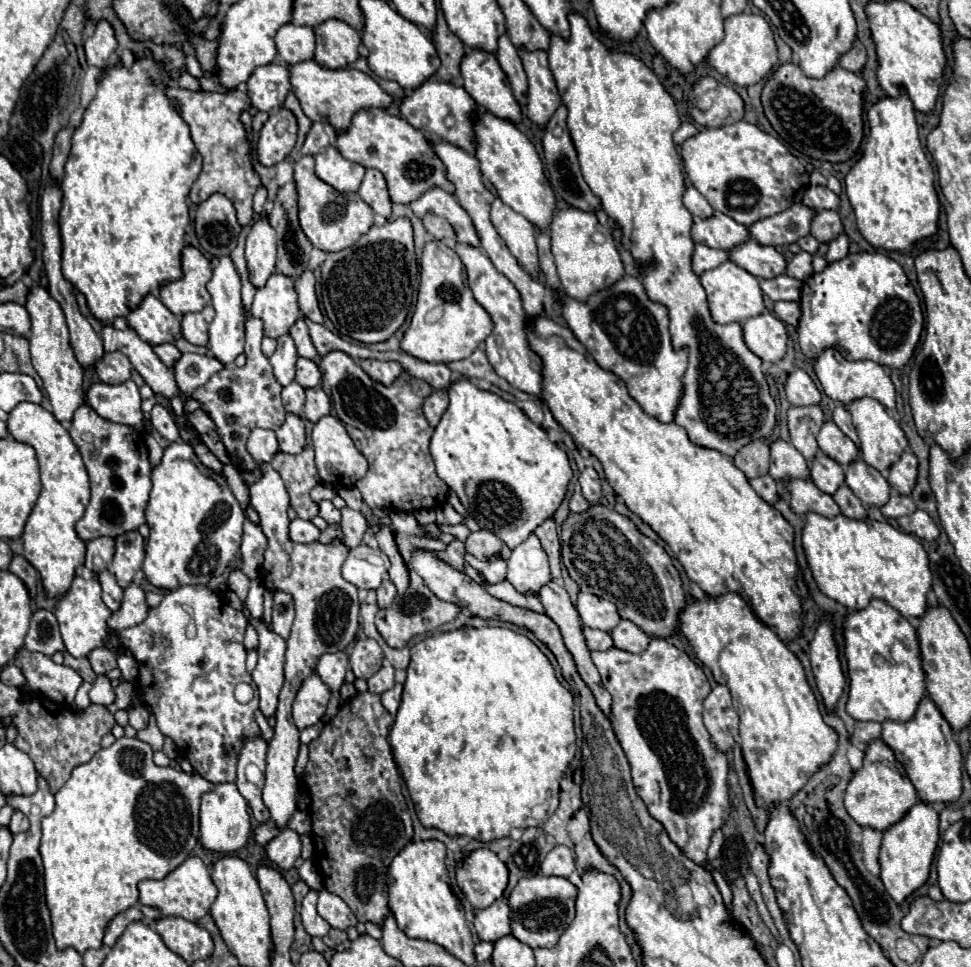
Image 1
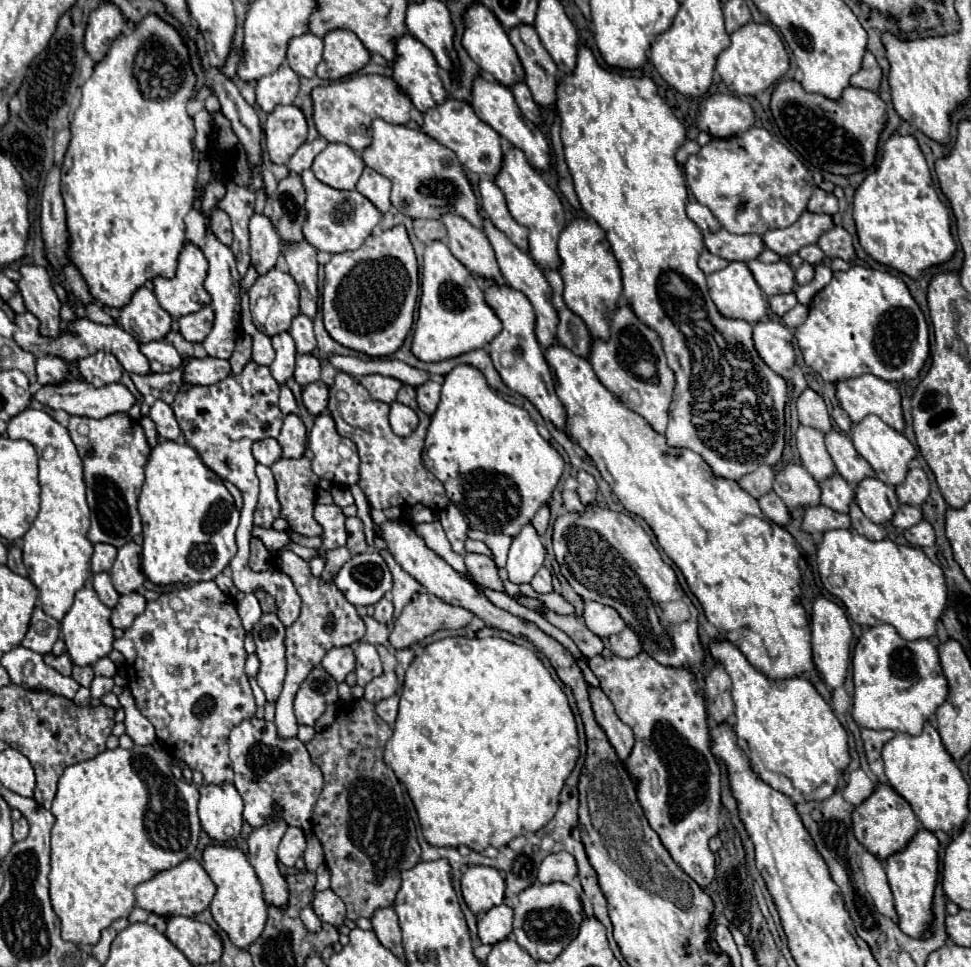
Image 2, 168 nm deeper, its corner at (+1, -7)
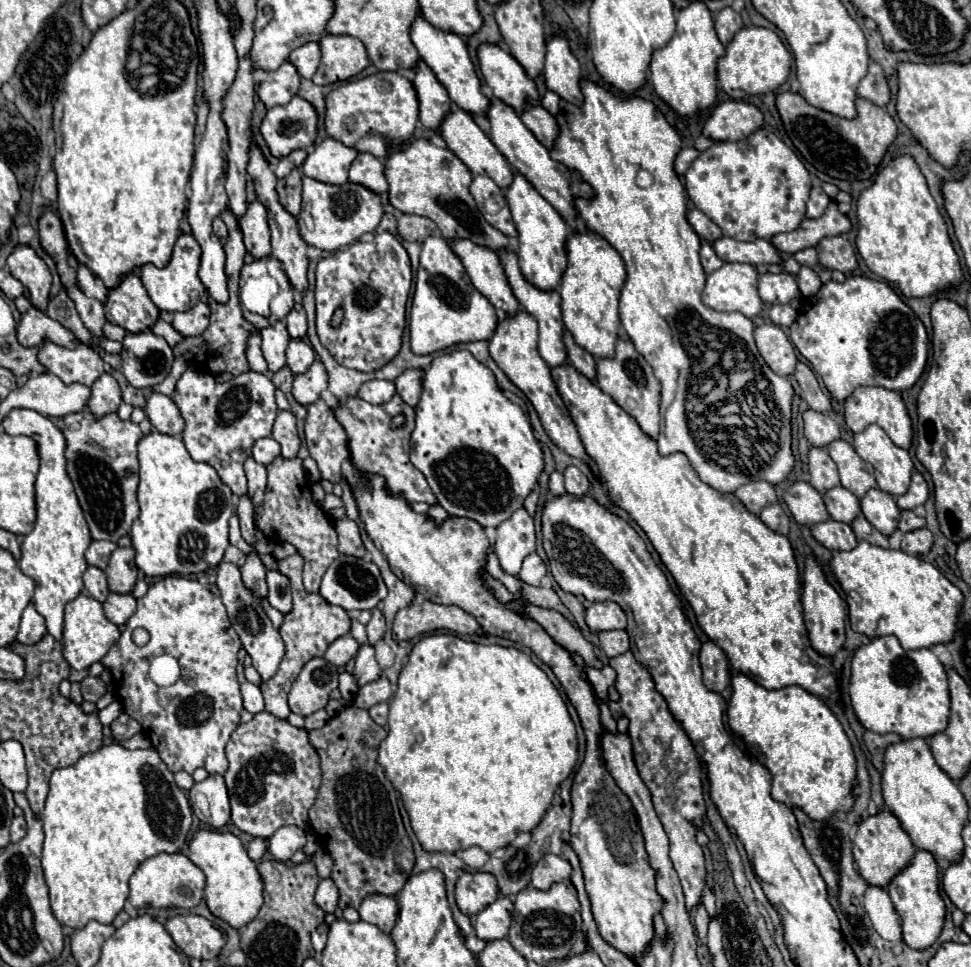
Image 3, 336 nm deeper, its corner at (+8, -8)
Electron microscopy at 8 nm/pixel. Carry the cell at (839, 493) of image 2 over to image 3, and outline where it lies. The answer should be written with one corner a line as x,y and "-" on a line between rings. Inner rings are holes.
836,486
824,494
826,508
832,516
832,520
852,524
852,520
860,514
860,500
846,488

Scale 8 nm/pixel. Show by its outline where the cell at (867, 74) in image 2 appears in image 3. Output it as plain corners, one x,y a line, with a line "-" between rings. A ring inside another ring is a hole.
870,62
870,68
868,68
866,78
864,78
864,80
860,82
860,86
858,86
858,96
860,96
860,98
866,98
866,100
870,100
872,104
882,106
882,108
890,102
888,82
886,82
886,78
884,78
882,68
880,68
876,62

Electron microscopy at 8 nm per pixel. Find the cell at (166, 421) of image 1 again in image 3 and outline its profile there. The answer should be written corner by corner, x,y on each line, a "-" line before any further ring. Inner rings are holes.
152,392
146,404
146,416
154,424
154,428
162,434
170,434
180,438
184,430
184,418
176,406
176,402
160,392

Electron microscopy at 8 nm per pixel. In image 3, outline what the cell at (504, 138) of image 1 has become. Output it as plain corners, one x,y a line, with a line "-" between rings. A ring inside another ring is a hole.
514,174
514,182
506,190
506,200
512,210
514,226
518,230
518,242
520,242
518,260
520,260
520,270
524,278
532,286
544,292
556,290
560,284
560,276
564,274
564,268
568,266
568,256
564,252
564,240
568,240
570,228
562,220
562,216
554,210
554,206
546,202
536,192
536,188
520,174

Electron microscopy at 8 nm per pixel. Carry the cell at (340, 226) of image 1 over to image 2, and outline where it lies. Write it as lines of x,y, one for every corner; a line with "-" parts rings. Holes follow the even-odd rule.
311,169
303,171
301,179
307,193
307,219
303,225
303,235
307,243
311,243
317,251
325,253
343,253
359,249
381,219
381,213
375,209
375,205
359,191
339,191
321,183

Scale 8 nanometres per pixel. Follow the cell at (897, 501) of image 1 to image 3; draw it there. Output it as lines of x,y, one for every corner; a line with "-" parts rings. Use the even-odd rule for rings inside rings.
904,510
904,512
902,512
902,516
900,516
900,526
898,526
902,532
912,532
912,530
924,528
924,526
926,526
926,520
924,520
924,518
916,516
916,514
910,512
910,510

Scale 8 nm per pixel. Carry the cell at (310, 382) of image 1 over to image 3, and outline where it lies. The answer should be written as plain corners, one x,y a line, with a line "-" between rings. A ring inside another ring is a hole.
290,340
286,350
286,364
294,374
302,374
314,362
314,350
306,340

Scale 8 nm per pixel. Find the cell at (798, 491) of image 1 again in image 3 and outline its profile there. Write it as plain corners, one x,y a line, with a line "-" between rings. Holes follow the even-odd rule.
826,520
812,526
812,534
828,550
852,550
858,544
852,528
836,520

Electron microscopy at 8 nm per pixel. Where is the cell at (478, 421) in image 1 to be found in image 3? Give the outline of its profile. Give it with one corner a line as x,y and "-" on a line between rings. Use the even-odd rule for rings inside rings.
468,350
442,354
424,370
422,396
416,406
416,426
410,444
414,448
410,462
424,474
438,504
450,516
474,518
484,528
496,528
508,520
508,516
512,516
536,488
538,476
544,470
544,454
532,434
528,416
518,404
504,396
492,370
480,364

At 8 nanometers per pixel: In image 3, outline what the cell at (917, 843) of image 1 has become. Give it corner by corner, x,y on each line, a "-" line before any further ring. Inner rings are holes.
918,850
912,858
912,862
890,882
888,894
894,902
896,912
902,918
902,936
904,942
910,948
928,948
932,946
944,926
944,916
946,916
946,904
940,896
940,880
938,880
938,866
934,862
934,856
930,852

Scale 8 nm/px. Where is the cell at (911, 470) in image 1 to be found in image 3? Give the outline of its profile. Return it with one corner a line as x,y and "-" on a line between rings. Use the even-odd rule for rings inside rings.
914,472
908,492
904,496
898,496
896,504
900,510
912,510
912,508
924,504
928,500
928,496
930,496
930,492
928,492
928,484
926,484
924,476
920,472

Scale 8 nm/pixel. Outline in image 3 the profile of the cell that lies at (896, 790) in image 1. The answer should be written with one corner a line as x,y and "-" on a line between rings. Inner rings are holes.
882,810
880,814
870,816
858,824
856,838
854,838
854,860
860,868
860,876
868,884
886,888
890,880
910,864
914,852
916,848
910,836
900,828
900,822
888,810

